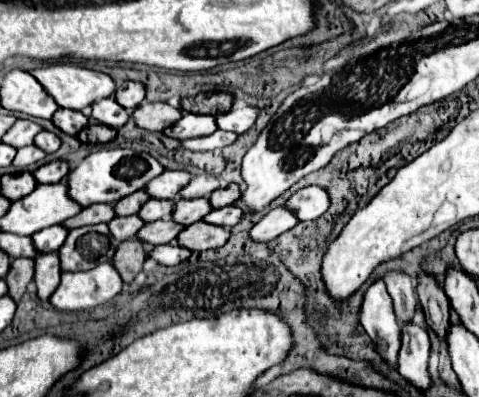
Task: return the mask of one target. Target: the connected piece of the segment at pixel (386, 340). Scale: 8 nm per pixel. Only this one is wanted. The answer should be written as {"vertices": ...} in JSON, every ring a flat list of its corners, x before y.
{"vertices":[[376,281,366,291,360,311,360,323,372,339,374,349,390,367,396,369,402,331,392,309,392,299,382,281]]}

